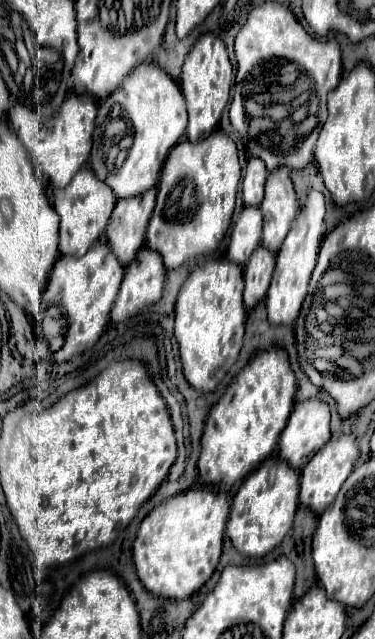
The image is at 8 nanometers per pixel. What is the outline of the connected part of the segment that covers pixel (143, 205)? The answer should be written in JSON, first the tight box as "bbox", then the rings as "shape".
{"bbox":[106,189,156,265],"shape":[[[148,189],[142,195],[116,201],[106,227],[106,239],[122,265],[130,263],[146,241],[146,223],[150,219],[150,211],[154,209],[154,199],[156,189]]]}

